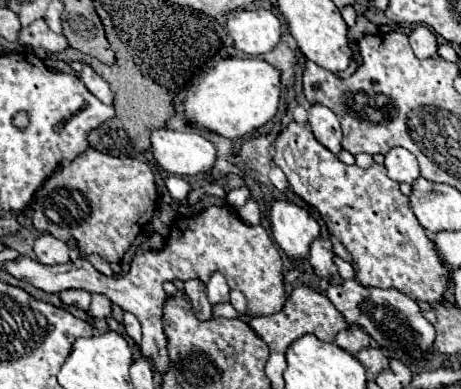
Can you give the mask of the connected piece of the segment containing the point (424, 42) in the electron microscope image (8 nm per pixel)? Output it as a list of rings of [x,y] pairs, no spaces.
[[[418,26],[412,34],[410,34],[410,44],[412,50],[416,54],[416,58],[424,60],[424,58],[432,58],[438,50],[438,42],[432,30],[428,30],[426,26]]]

